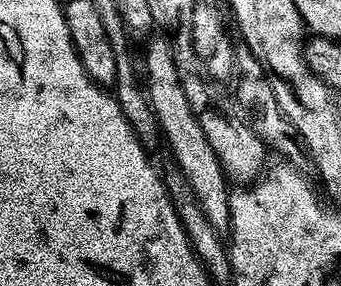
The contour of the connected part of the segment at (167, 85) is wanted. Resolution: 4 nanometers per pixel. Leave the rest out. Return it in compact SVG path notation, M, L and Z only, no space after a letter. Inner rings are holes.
M151 36L146 49L146 94L150 106L155 113L157 128L165 137L172 155L176 161L177 170L191 185L195 199L207 216L212 227L219 234L225 234L230 227L230 194L225 173L220 167L218 156L212 145L205 138L204 131L195 117L195 113L184 94L183 84L180 83L179 72L176 71L175 59L172 55L170 42L165 36ZM227 188L227 189L226 189Z

